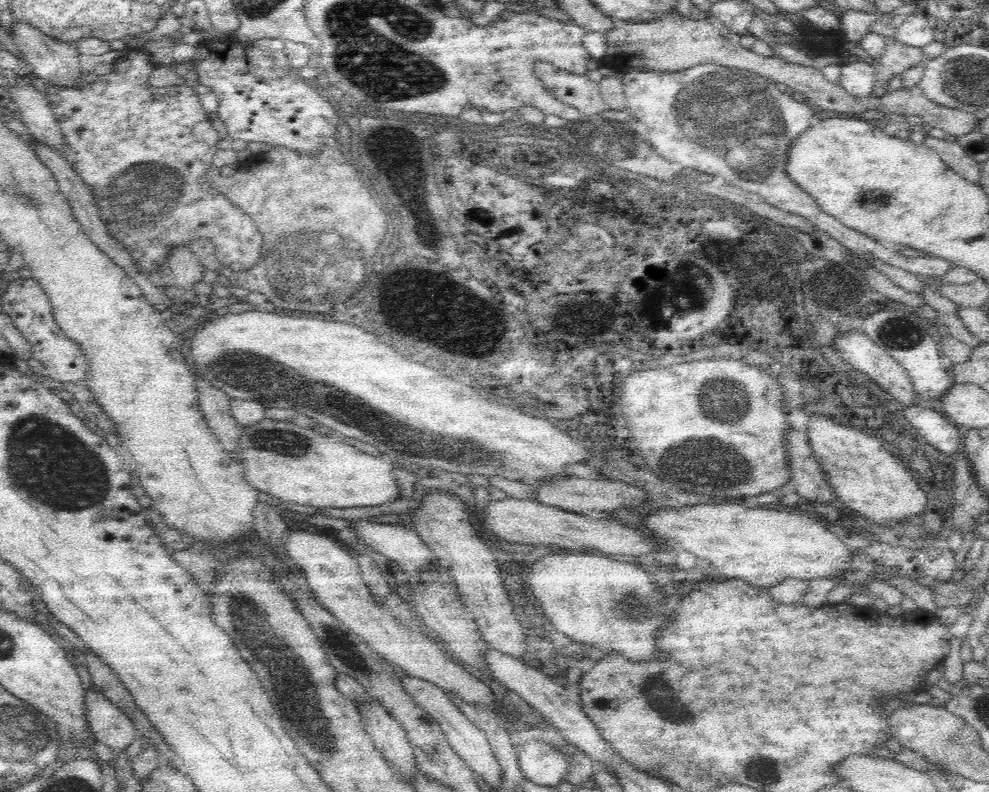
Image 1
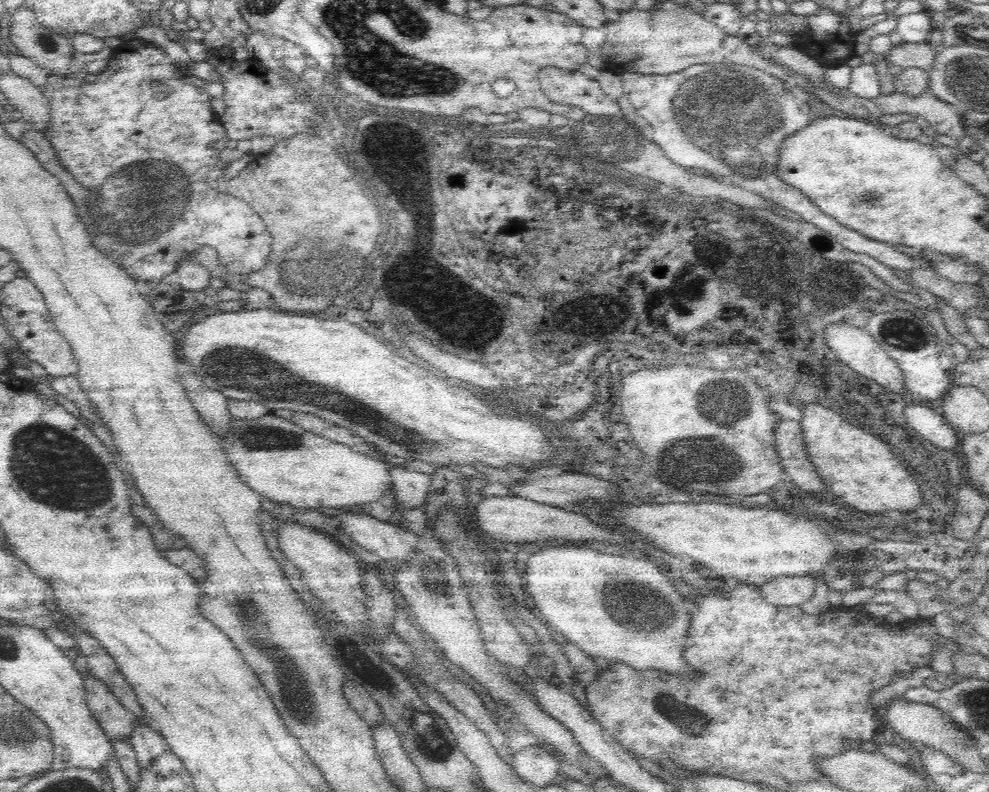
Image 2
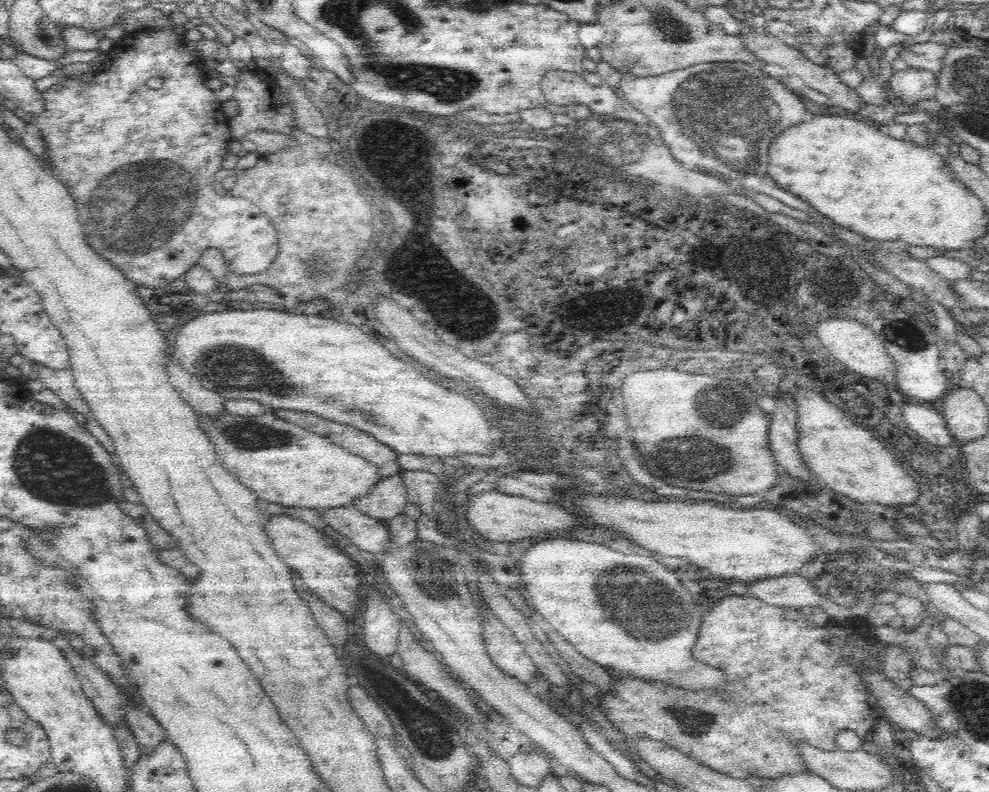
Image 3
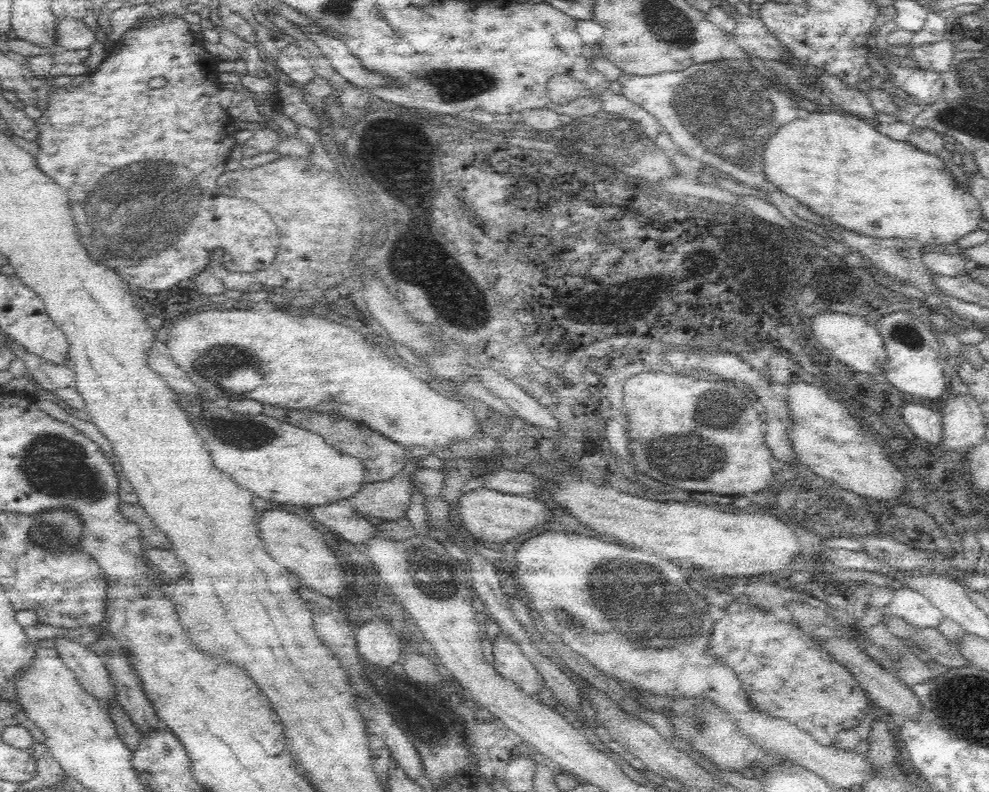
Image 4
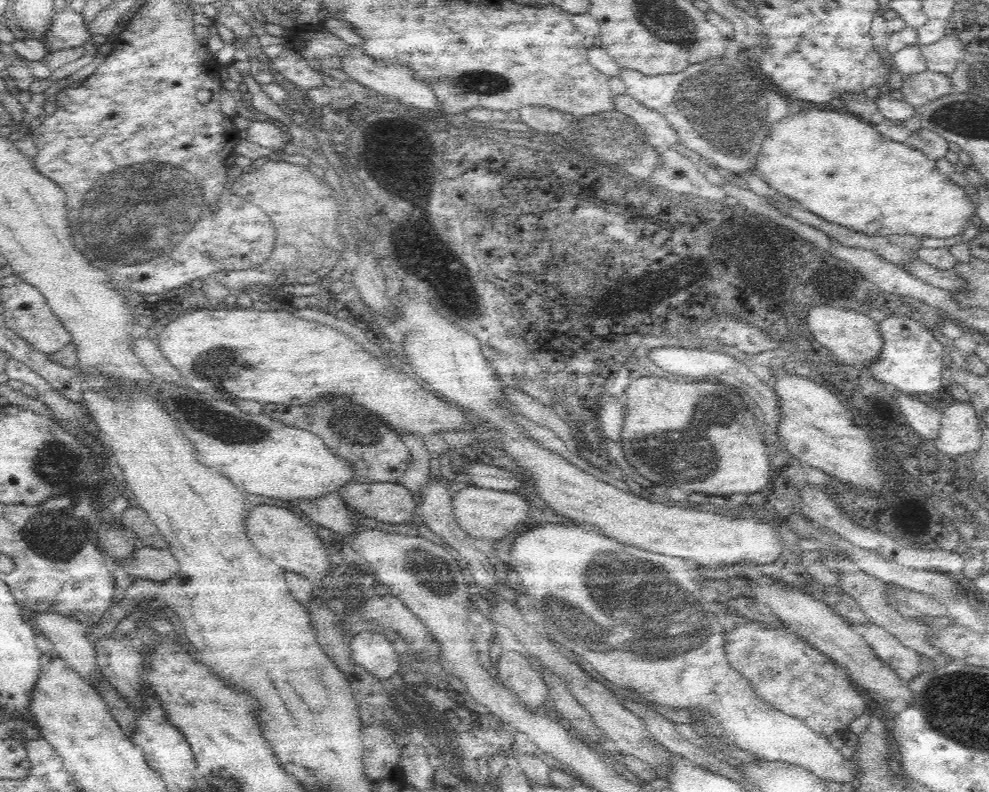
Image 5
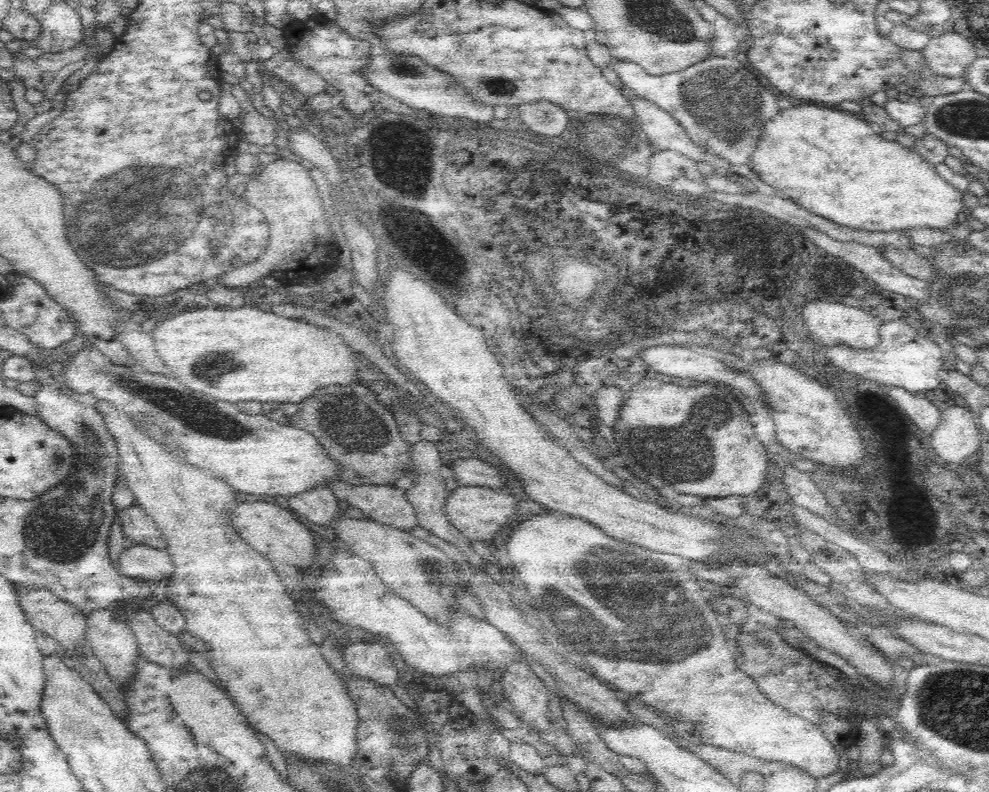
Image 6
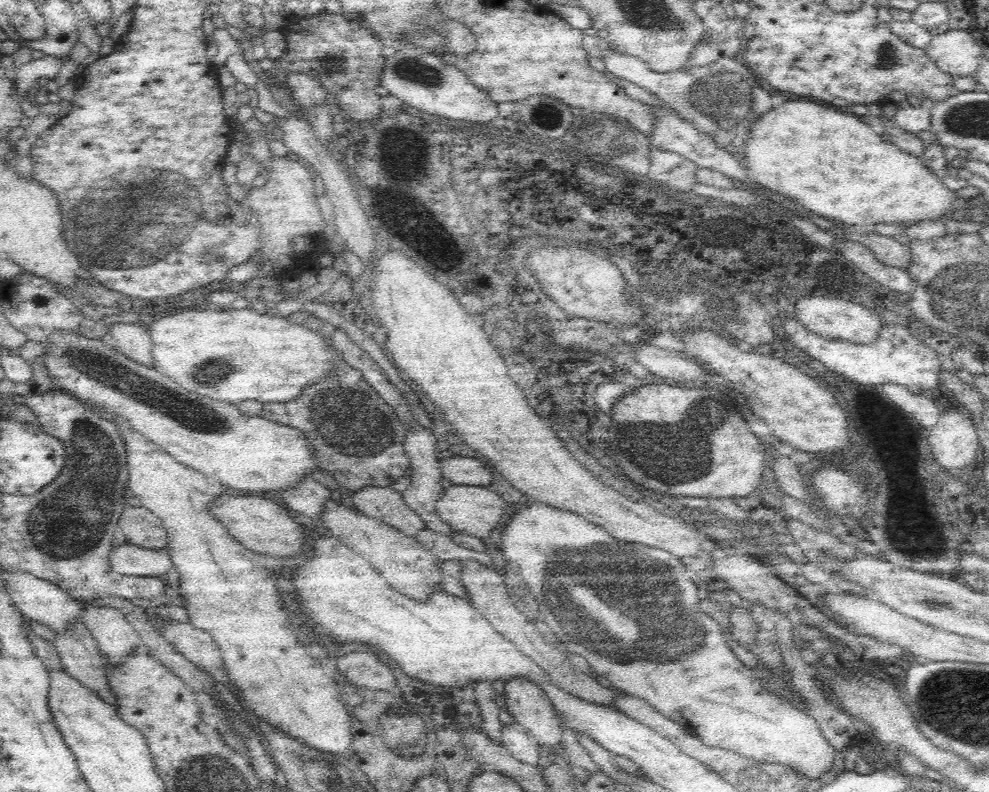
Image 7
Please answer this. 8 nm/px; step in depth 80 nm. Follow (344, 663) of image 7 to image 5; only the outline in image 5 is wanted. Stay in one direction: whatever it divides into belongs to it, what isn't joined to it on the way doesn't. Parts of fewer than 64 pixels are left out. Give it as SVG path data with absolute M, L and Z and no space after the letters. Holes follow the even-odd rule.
M372 630L357 635L352 634L349 650L353 664L380 679L385 685L388 678L398 673L400 664L386 632Z

